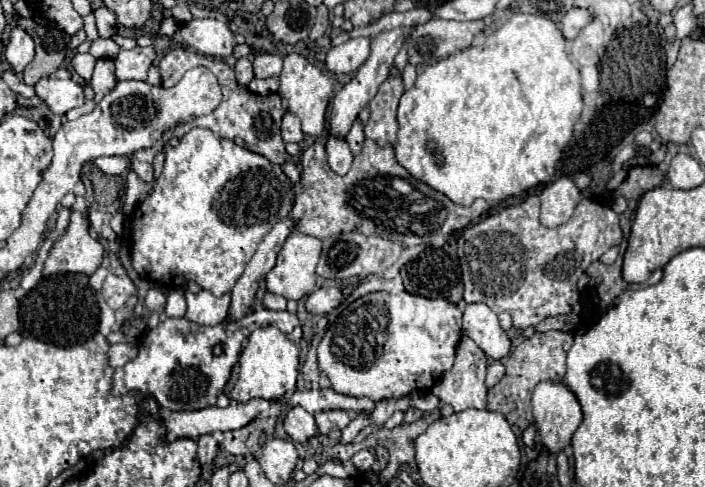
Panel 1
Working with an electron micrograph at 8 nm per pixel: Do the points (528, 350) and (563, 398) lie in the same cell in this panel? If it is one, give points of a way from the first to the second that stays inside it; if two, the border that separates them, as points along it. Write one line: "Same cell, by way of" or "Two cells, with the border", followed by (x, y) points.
Two cells, with the border (535, 424), (531, 405), (534, 388), (536, 388), (536, 386), (543, 381), (565, 383)

